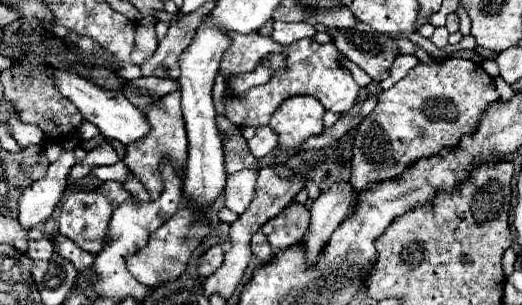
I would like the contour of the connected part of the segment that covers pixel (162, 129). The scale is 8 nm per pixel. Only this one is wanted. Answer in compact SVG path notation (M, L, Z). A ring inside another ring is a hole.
M180 90L164 94L150 110L146 112L146 118L150 122L150 136L144 136L144 140L136 140L126 146L128 156L124 158L126 166L140 178L144 188L148 190L150 198L158 198L162 190L162 178L158 172L158 164L164 156L170 156L174 160L174 168L182 168L188 156L188 144L186 144L186 128L184 128L184 118L180 112Z

